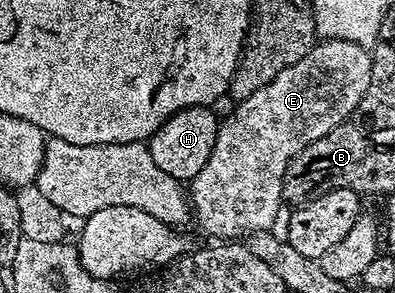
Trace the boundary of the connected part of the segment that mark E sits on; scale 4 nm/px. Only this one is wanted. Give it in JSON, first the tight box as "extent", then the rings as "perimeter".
{"extent":[189,39,372,238],"perimeter":[[[320,39],[315,47],[309,50],[309,54],[305,54],[305,58],[301,58],[301,62],[293,62],[293,66],[285,66],[285,70],[281,70],[281,74],[277,74],[277,78],[273,82],[269,82],[269,86],[261,86],[261,90],[249,94],[249,98],[238,101],[234,105],[235,109],[232,110],[231,117],[220,123],[217,142],[213,146],[213,154],[209,154],[209,162],[205,162],[201,174],[197,174],[194,180],[190,181],[189,200],[193,205],[193,220],[196,220],[209,235],[215,236],[211,238],[243,238],[243,235],[246,237],[248,234],[274,229],[275,219],[279,216],[279,207],[284,207],[285,204],[283,180],[287,177],[287,168],[291,165],[292,158],[301,154],[301,150],[305,150],[305,146],[309,146],[317,138],[325,138],[325,134],[329,134],[329,130],[341,126],[341,122],[350,118],[353,110],[361,102],[361,98],[365,98],[365,90],[369,90],[372,63],[372,53],[362,44],[353,40]]]}

